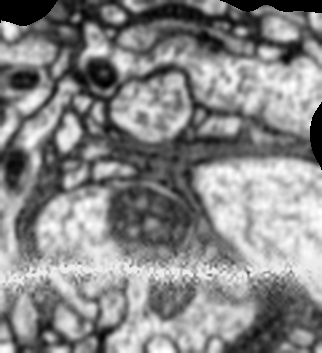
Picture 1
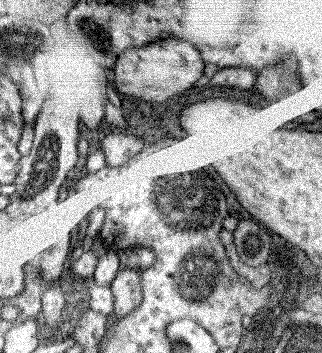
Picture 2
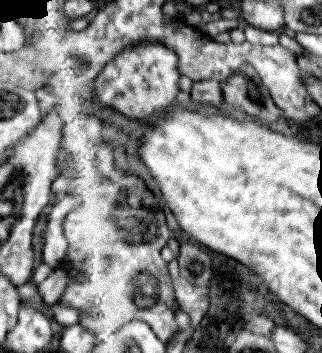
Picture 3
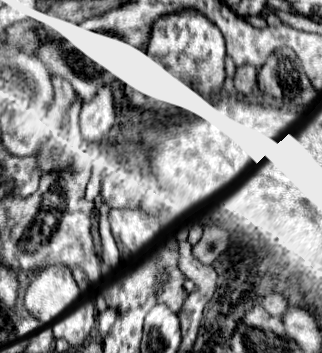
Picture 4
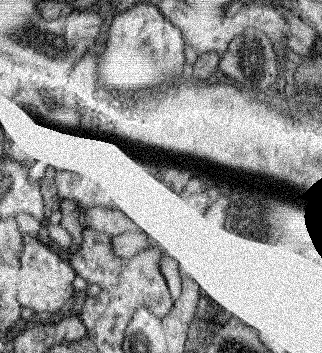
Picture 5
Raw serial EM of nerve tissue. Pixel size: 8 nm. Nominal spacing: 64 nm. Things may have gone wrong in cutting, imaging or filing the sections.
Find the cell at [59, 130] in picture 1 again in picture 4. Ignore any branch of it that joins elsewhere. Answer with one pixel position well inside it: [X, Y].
[95, 121]

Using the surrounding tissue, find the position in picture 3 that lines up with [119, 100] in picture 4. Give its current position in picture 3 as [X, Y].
[92, 90]

